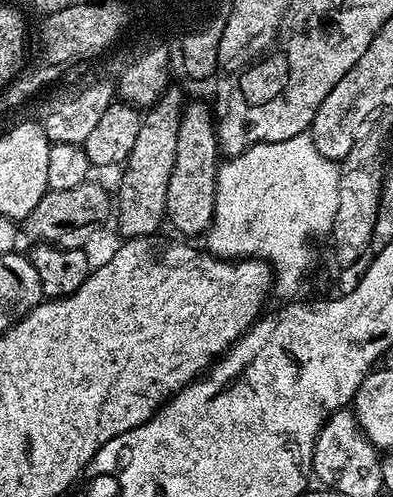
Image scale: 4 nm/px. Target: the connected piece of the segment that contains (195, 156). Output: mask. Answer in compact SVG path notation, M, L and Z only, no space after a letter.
M188 100L183 106L183 114L181 115L181 131L177 131L177 160L173 163L173 175L169 177L169 195L167 196L167 221L169 222L169 225L172 225L172 227L176 229L177 232L184 233L184 235L179 234L184 238L195 239L191 237L197 236L198 233L200 233L200 235L206 234L208 230L210 230L211 221L215 218L215 188L217 187L217 179L219 178L219 166L221 164L220 157L221 150L219 148L217 122L212 106L208 104L208 102L206 105L203 101Z

